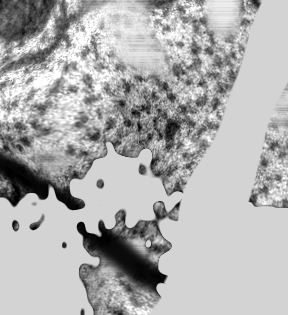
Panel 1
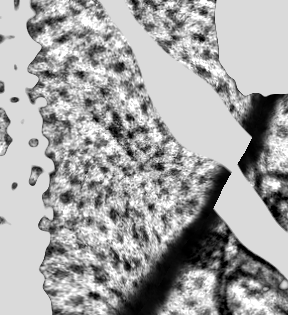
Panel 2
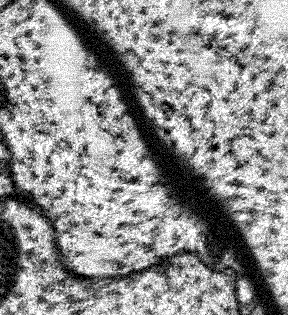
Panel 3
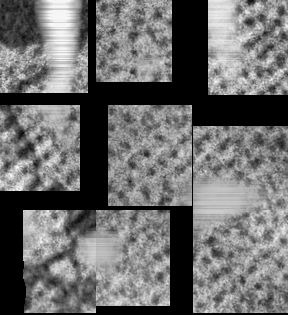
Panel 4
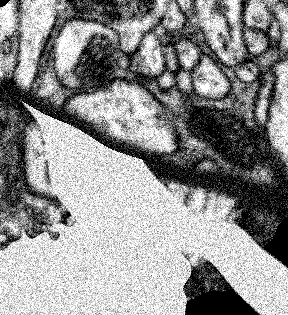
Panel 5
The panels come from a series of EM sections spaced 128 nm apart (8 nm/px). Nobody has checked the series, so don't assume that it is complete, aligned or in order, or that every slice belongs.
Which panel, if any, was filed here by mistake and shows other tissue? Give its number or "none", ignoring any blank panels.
5

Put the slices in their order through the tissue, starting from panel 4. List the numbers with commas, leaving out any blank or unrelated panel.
4, 3, 1, 2

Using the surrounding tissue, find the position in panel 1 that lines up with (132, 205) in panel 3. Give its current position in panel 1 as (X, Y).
(32, 134)

